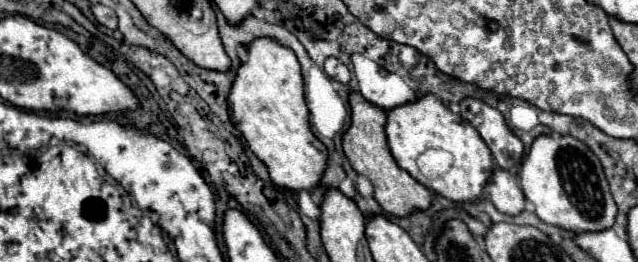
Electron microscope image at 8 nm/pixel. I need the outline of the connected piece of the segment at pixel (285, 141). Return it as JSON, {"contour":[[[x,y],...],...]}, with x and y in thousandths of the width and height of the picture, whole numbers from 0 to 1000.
{"contour":[[[403,141],[384,187],[387,233],[371,256],[356,378],[362,462],[387,531],[393,576],[418,630],[431,706],[453,729],[491,721],[509,653],[513,569],[484,485],[472,248],[462,202],[431,141]]]}

